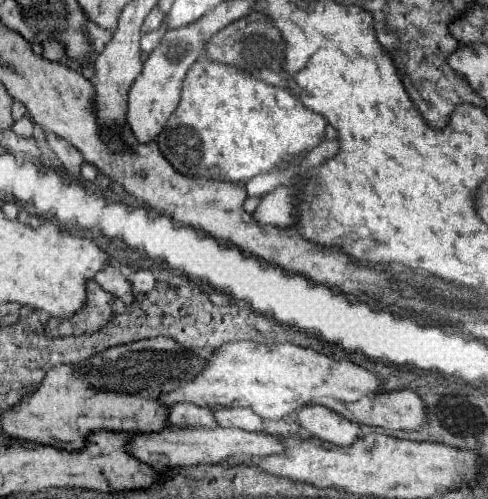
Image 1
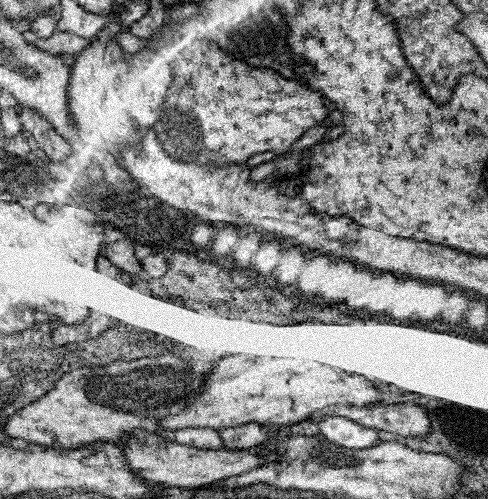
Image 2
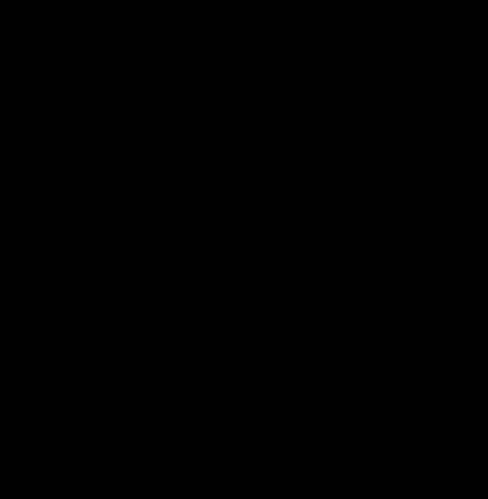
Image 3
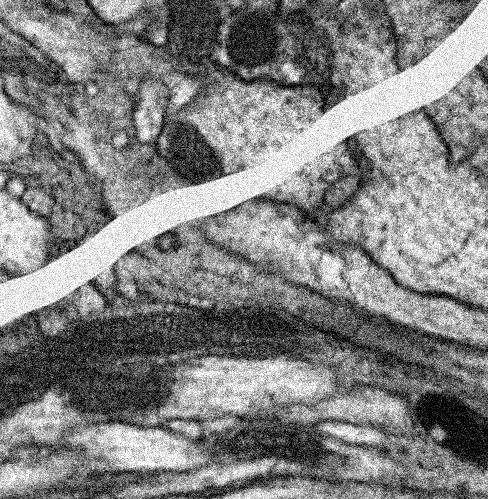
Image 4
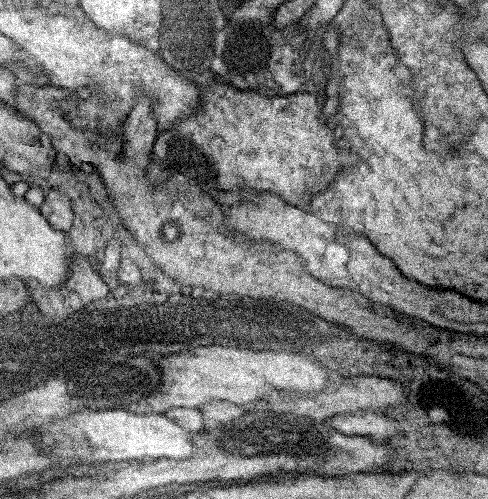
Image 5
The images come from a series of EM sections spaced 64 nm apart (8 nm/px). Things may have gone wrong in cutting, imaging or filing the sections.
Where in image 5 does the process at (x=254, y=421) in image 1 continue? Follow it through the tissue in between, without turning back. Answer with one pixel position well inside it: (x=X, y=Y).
(x=220, y=413)

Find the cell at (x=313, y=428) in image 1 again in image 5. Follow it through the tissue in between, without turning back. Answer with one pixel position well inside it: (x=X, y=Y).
(x=374, y=425)

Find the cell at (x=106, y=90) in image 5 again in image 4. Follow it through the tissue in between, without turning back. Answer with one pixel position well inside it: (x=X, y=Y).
(x=81, y=55)

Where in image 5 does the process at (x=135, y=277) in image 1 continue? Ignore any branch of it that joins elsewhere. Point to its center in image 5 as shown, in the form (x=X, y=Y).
(x=129, y=273)

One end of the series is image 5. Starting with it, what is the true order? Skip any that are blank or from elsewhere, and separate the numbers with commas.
5, 4, 2, 1

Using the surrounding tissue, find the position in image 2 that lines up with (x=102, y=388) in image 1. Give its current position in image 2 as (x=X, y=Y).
(x=117, y=402)

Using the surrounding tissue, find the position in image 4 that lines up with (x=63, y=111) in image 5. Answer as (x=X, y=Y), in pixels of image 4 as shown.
(x=71, y=107)

